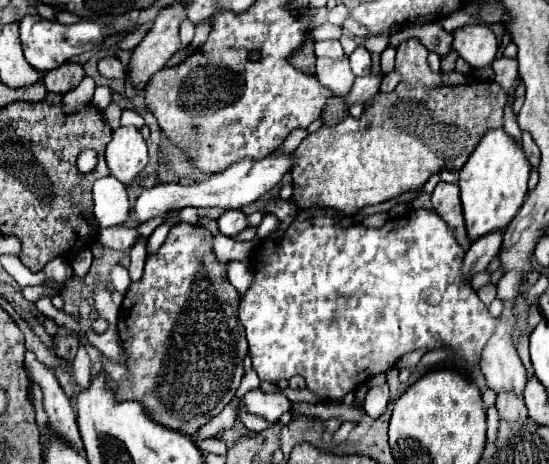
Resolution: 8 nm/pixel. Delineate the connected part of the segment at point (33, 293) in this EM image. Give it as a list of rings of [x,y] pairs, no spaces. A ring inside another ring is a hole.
[[[39,285],[39,287],[23,287],[23,289],[21,289],[21,295],[23,295],[27,301],[37,301],[37,299],[39,299],[39,297],[43,297],[43,295],[53,297],[53,295],[57,295],[57,291],[53,291],[53,289],[49,289],[49,287]]]

